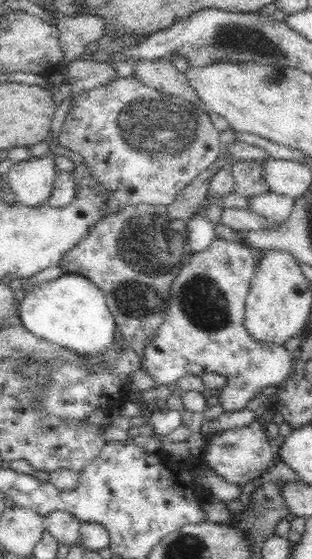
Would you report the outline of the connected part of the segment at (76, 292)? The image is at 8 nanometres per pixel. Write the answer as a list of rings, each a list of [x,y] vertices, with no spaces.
[[[63,273],[58,278],[35,285],[29,294],[21,297],[18,316],[21,324],[35,336],[79,355],[102,353],[113,344],[116,322],[104,293],[80,274]]]

